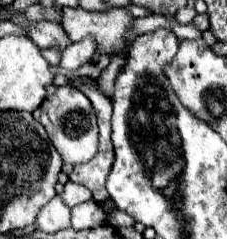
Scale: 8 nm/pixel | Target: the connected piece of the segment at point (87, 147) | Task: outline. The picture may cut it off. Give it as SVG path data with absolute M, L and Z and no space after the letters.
M49 85L47 97L37 107L37 111L33 111L33 117L47 129L51 143L63 157L63 163L79 165L79 163L87 163L95 157L97 145L99 145L97 117L95 117L95 111L93 111L93 105L89 103L89 99L73 85L63 85L63 87Z

